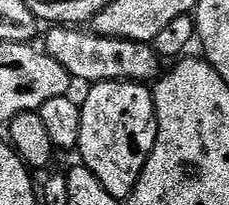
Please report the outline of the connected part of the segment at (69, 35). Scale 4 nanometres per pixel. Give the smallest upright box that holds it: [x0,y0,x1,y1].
[42,24,162,84]

